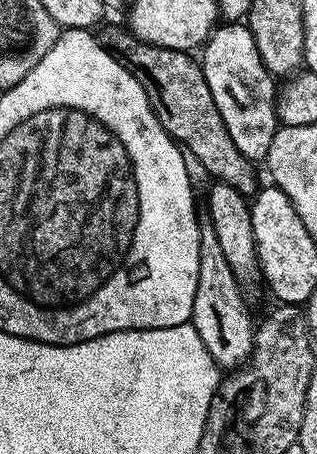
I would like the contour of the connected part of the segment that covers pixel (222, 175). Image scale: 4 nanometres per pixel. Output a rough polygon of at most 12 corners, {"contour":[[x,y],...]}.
{"contour":[[106,26],[164,132],[237,192],[261,186],[229,136],[202,65]]}

